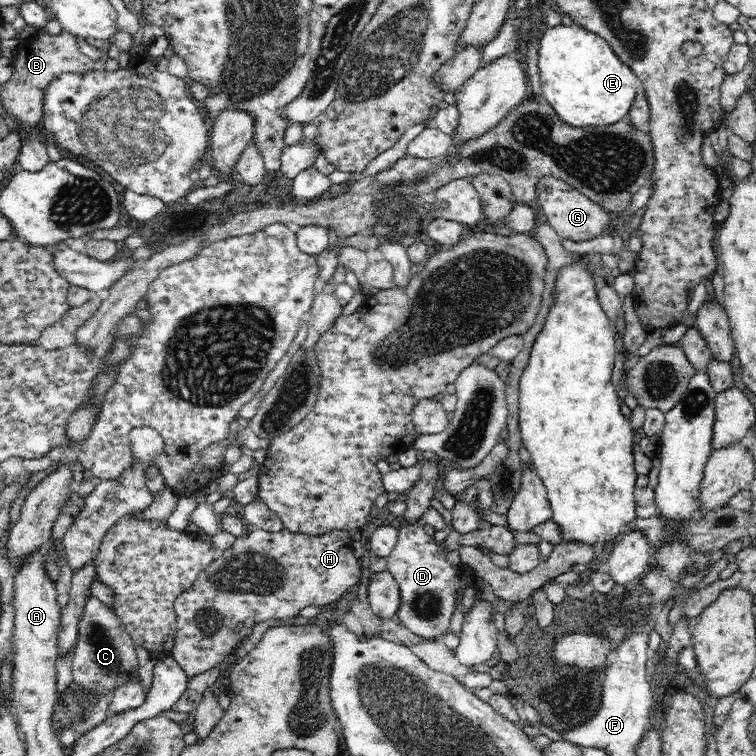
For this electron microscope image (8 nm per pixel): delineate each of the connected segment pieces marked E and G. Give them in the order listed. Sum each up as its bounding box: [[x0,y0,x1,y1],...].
[[537,24,642,127],[534,176,611,242]]

